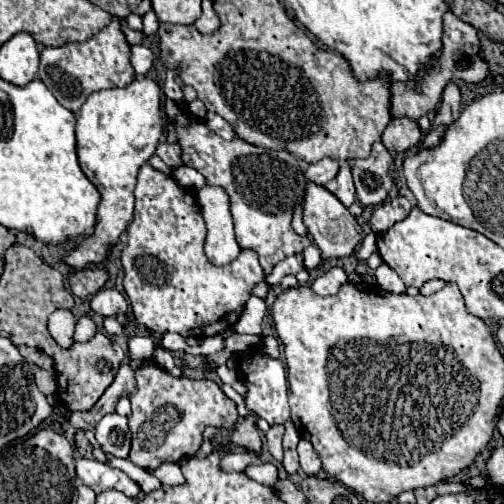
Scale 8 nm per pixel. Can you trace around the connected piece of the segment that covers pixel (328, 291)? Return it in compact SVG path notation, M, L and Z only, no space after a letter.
M333 266L331 270L327 270L323 276L315 278L315 282L311 284L311 290L319 296L333 296L339 292L339 288L347 284L347 276L343 272L343 268Z

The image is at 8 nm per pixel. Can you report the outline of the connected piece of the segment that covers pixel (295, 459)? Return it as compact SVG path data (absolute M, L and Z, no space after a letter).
M285 450L285 458L283 458L283 466L289 474L295 474L299 470L299 456L295 450Z

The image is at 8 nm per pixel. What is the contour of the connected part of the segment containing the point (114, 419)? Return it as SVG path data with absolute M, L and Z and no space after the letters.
M107 414L95 428L95 438L101 444L103 452L127 458L131 450L131 432L127 426L127 416Z

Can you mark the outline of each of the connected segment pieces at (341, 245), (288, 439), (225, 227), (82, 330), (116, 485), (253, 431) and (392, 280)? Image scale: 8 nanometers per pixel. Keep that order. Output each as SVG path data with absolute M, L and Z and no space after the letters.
M307 182L307 188L305 188L303 222L321 252L321 262L325 262L329 258L351 256L357 242L361 240L361 226L357 224L355 216L351 216L351 212L343 204L339 204L337 196L333 196L331 192L327 192L325 186L319 186L315 182Z
M289 420L289 422L285 422L283 448L297 448L297 442L299 442L299 434L297 434L297 428L295 428L295 424Z
M203 186L197 192L197 200L201 206L201 214L207 224L207 240L205 254L211 264L223 266L233 262L241 248L235 240L233 220L231 220L231 202L227 192L219 186Z
M83 316L79 318L77 322L77 328L75 328L75 342L87 342L89 338L93 338L95 334L95 324L89 316Z
M79 458L77 476L83 480L83 484L93 488L97 494L105 490L121 490L125 496L135 498L141 492L139 484L131 480L123 470L117 470L95 458Z
M249 414L237 424L231 440L235 446L245 446L251 452L259 452L261 450L261 438L257 432L257 414Z
M381 264L377 270L375 270L375 278L379 282L379 286L387 292L393 292L393 294L403 294L405 292L405 284L401 282L401 278L397 276L397 272L393 268L389 268L387 264Z

